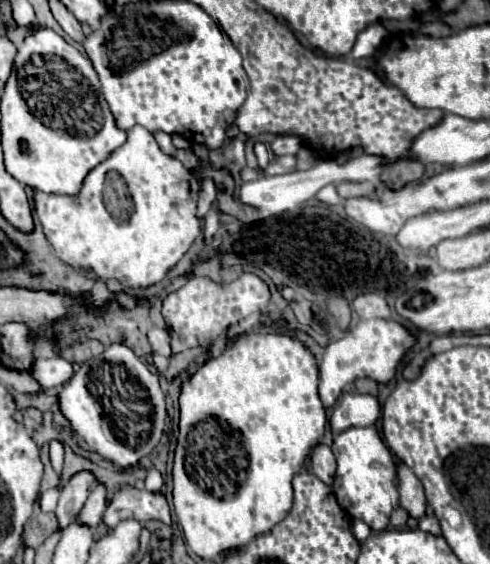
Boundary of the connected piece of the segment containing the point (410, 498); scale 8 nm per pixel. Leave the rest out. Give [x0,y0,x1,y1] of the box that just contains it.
[397,463,427,519]

